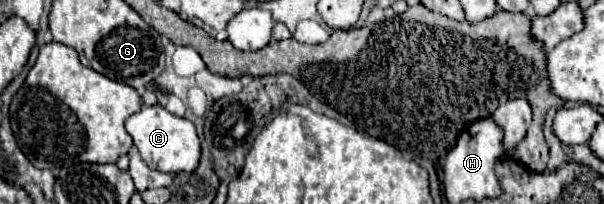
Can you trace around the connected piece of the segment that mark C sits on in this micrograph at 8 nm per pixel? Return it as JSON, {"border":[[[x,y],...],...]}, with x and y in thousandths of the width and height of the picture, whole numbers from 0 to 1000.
{"border":[[[235,520],[232,549],[219,559],[209,588],[209,637],[222,686],[222,716],[228,725],[235,784],[262,843],[321,843],[331,794],[331,686],[325,657],[325,627],[315,588],[281,559],[268,520]]]}

